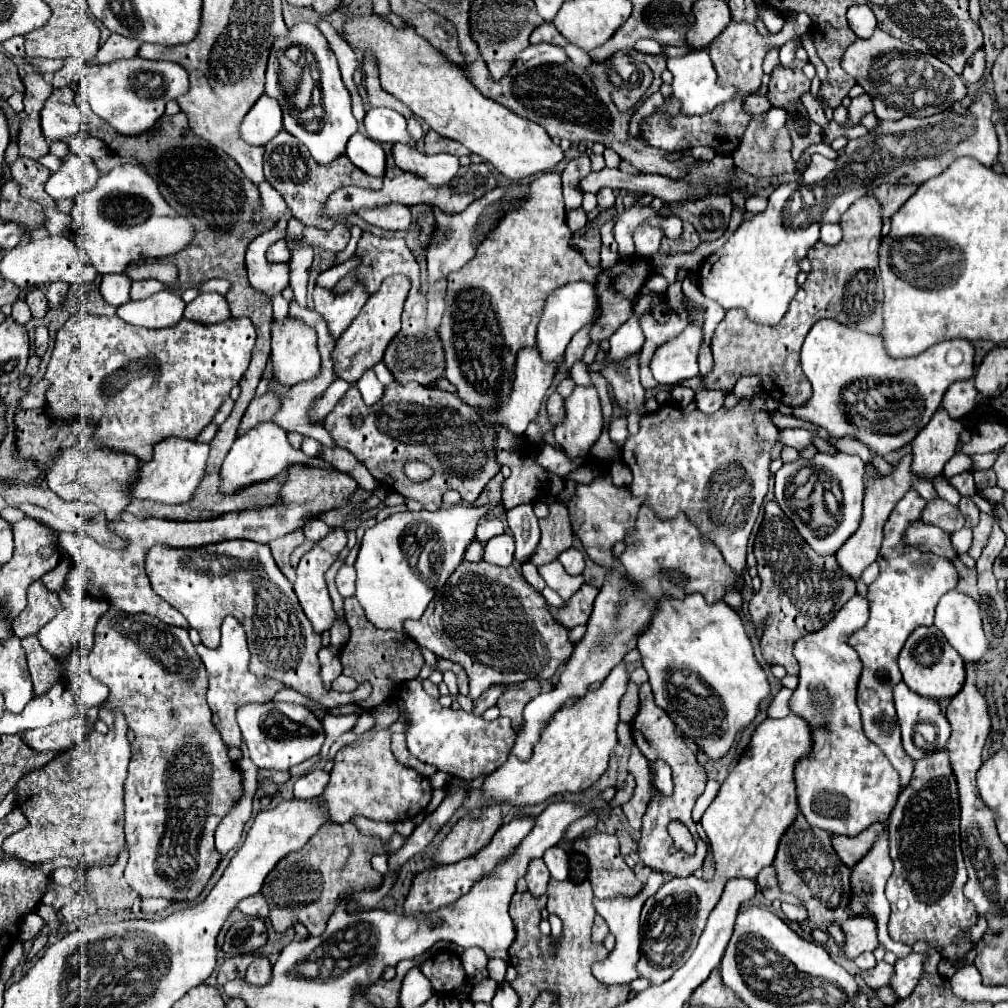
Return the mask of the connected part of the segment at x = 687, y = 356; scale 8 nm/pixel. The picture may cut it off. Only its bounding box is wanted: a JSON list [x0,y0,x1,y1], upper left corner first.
[651,325,703,385]

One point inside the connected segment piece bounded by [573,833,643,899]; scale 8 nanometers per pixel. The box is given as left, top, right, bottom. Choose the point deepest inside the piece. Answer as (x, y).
(610, 876)

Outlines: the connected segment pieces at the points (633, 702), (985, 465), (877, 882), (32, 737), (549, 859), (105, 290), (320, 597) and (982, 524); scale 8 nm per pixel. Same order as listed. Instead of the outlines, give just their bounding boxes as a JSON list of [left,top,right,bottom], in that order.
[[621,681,639,723],[971,453,995,471],[851,831,911,959],[19,719,75,753],[543,845,569,881],[101,273,131,307],[293,529,345,633],[967,515,993,561]]

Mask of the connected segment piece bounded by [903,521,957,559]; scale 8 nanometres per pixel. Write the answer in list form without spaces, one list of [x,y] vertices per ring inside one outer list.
[[[913,521],[903,535],[905,545],[915,547],[919,551],[931,551],[935,555],[941,555],[945,559],[955,559],[957,553],[949,545],[949,533],[935,525],[925,525],[921,521]]]

